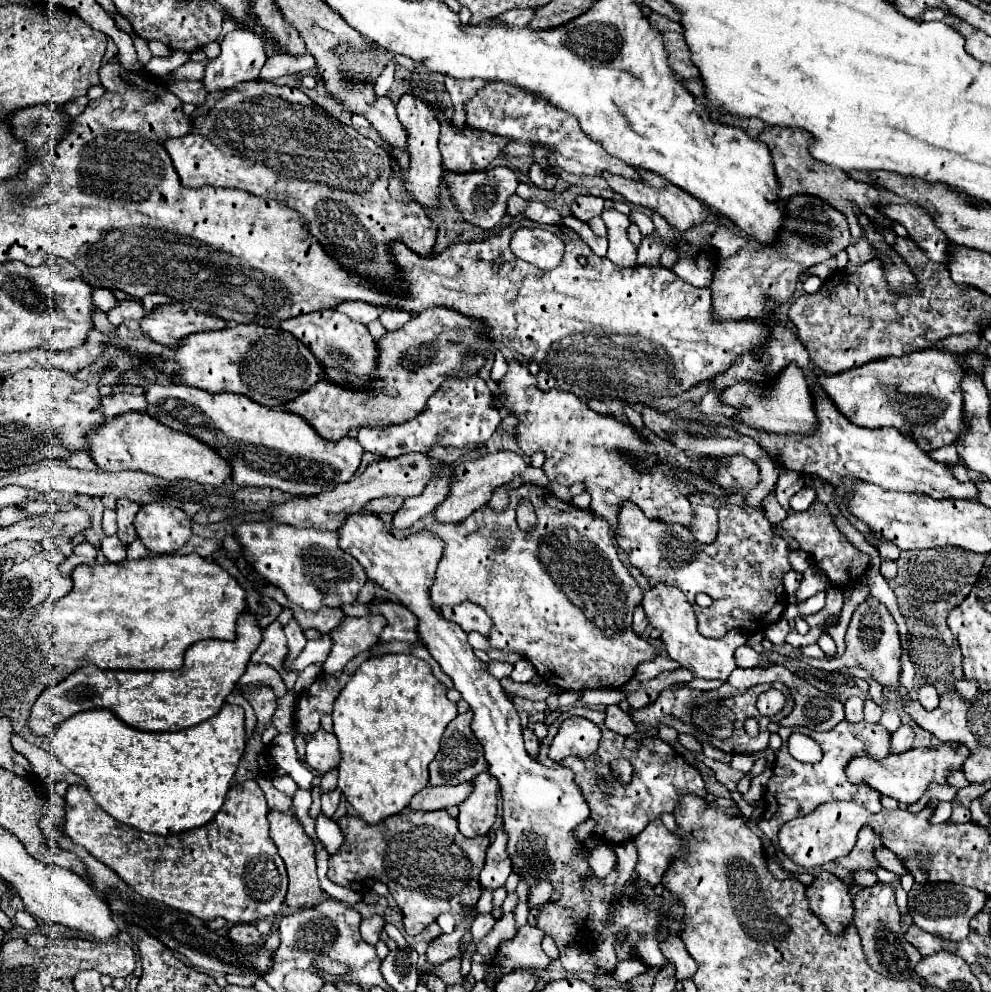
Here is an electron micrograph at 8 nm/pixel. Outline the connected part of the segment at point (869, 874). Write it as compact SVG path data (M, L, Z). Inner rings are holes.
M856 871L854 873L854 879L856 879L856 883L860 885L860 887L872 887L872 883L876 883L878 881L878 877L876 877L876 873L874 871Z

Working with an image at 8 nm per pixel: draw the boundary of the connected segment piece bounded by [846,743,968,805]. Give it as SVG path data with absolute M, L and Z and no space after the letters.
M942 743L938 747L918 747L918 749L910 749L906 753L900 755L888 755L882 761L874 761L868 755L860 755L854 757L848 767L848 779L852 783L868 783L870 787L874 787L880 795L888 795L892 799L896 799L902 805L914 803L918 801L922 795L926 795L930 785L948 785L948 775L952 771L962 771L964 759L968 757L968 749L964 745L950 745L950 743Z

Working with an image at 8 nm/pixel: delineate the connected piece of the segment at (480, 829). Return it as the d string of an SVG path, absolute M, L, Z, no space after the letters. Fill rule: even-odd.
M480 773L474 783L472 795L458 805L458 829L464 837L486 837L496 821L498 781L490 773Z

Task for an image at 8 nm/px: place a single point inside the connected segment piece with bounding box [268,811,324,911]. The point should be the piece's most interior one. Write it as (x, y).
(304, 891)

